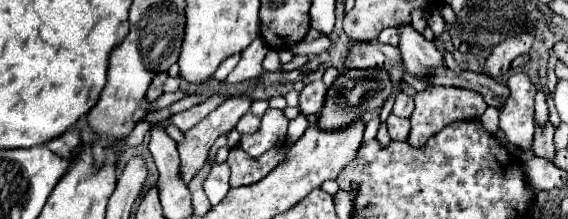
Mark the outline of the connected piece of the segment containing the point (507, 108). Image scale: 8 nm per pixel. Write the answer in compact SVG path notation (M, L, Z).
M512 74L508 78L510 98L500 110L500 128L510 144L522 150L530 150L534 136L534 96L536 86L530 82L528 74Z

